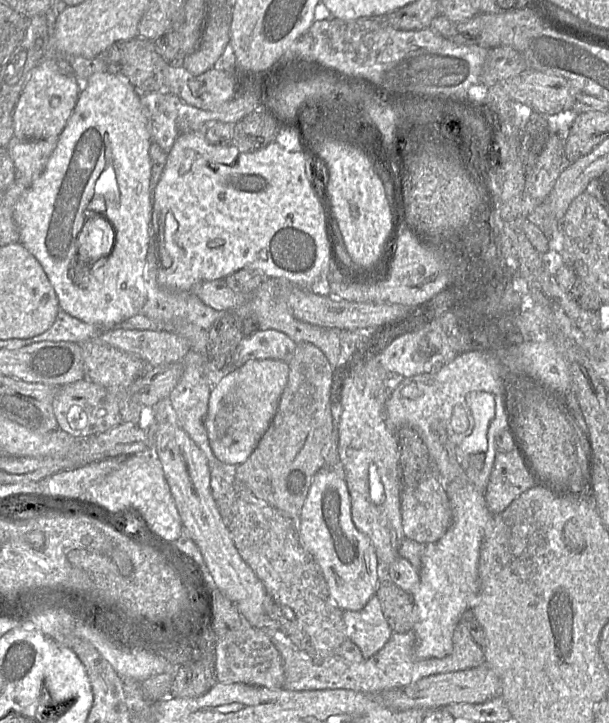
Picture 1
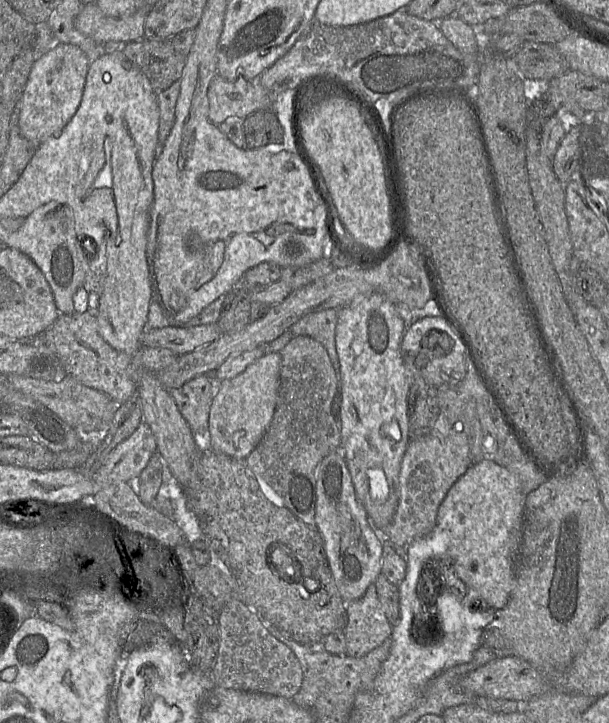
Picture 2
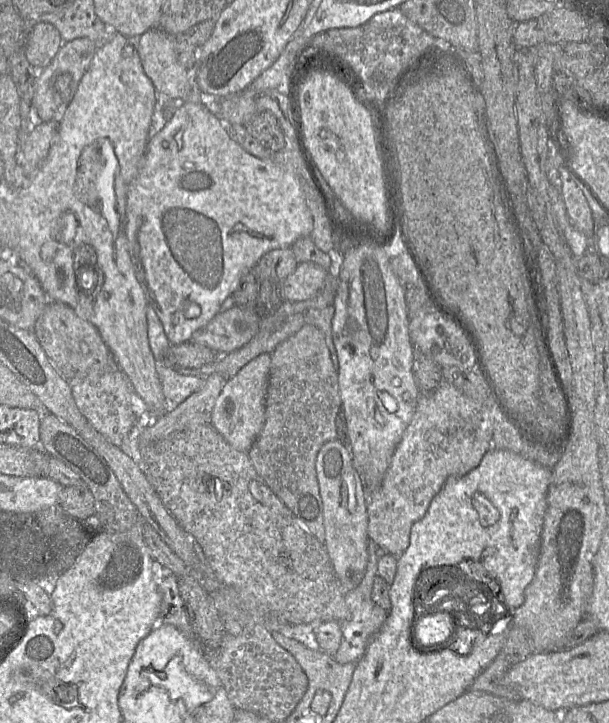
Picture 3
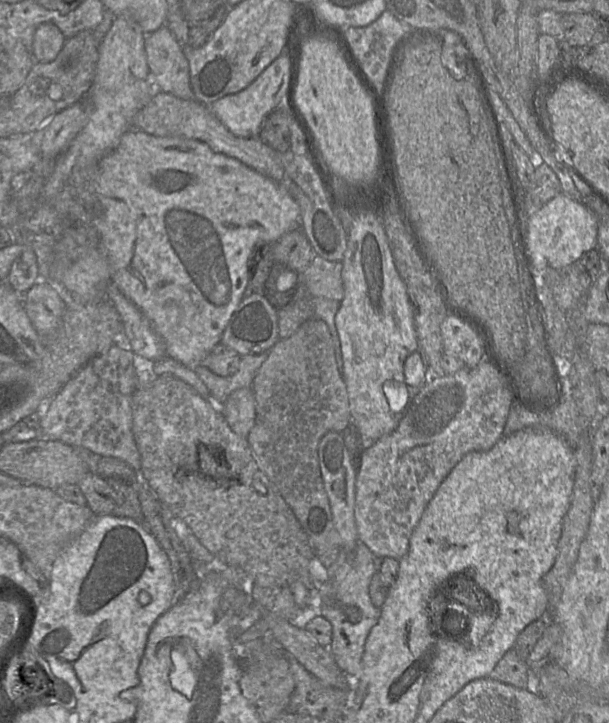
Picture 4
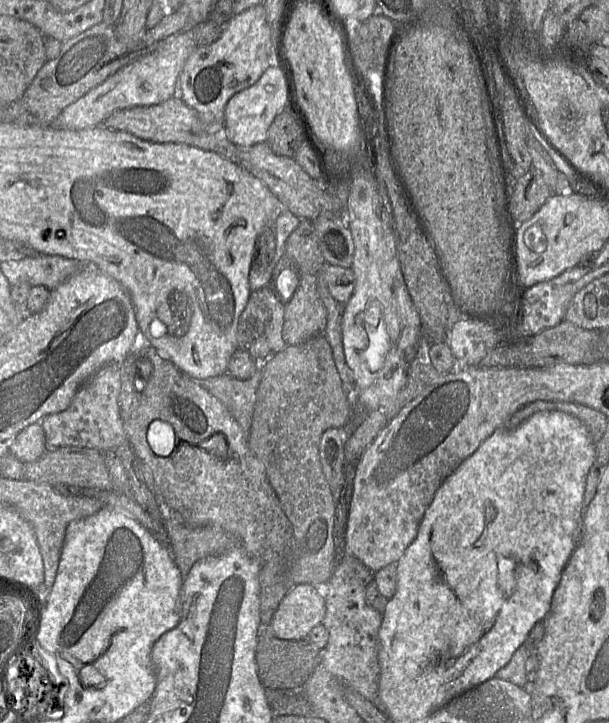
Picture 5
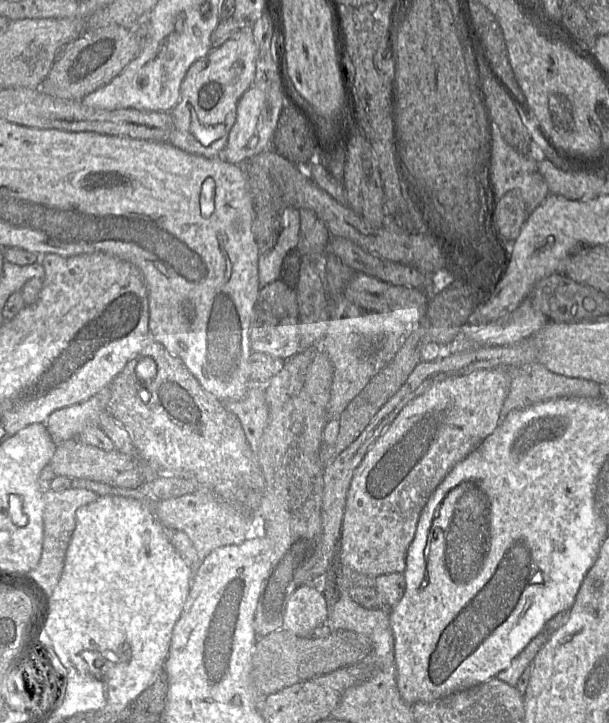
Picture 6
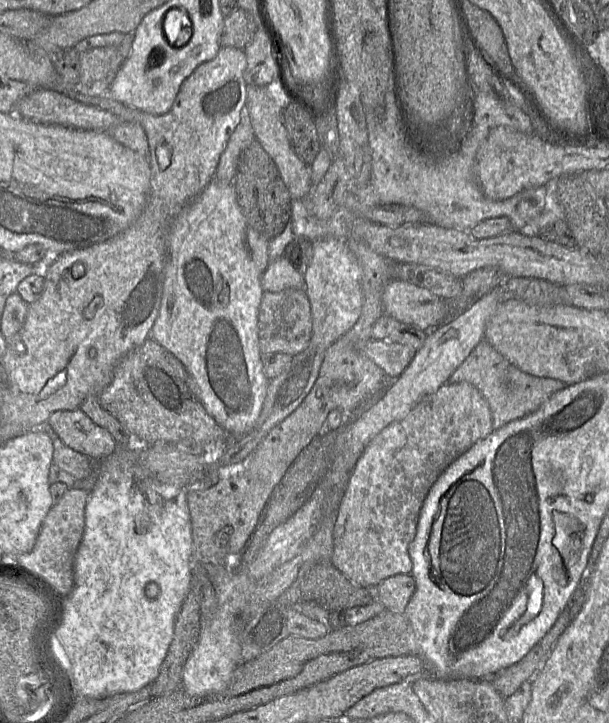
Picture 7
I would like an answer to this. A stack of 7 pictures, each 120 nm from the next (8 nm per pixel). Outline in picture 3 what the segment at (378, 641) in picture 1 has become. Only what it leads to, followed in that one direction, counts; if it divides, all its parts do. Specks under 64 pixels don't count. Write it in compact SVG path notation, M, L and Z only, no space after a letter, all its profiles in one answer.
M374 542L368 543L368 562L365 575L360 584L352 590L345 591L345 601L351 613L349 620L340 623L342 631L341 643L338 650L332 655L340 664L358 662L365 653L371 639L378 633L383 626L388 612L377 605L372 599L372 587L374 578L377 575L378 561L387 553Z

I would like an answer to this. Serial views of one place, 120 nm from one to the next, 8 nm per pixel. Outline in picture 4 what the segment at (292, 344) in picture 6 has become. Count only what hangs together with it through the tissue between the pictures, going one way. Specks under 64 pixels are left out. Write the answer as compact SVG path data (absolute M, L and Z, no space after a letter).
M252 294L238 305L220 343L245 356L269 352L278 340L278 311L264 294Z

